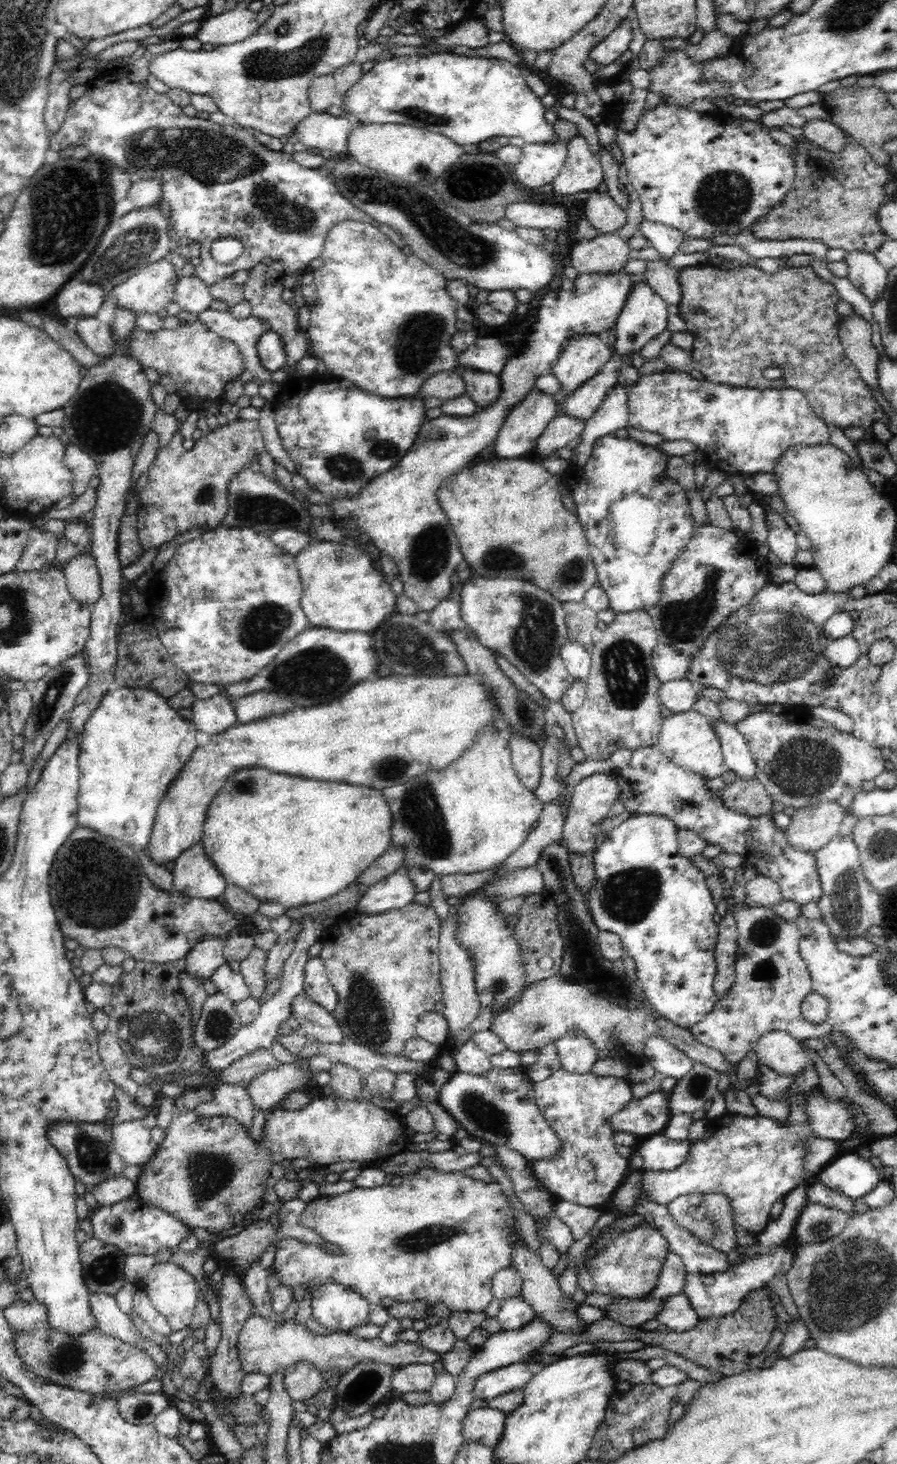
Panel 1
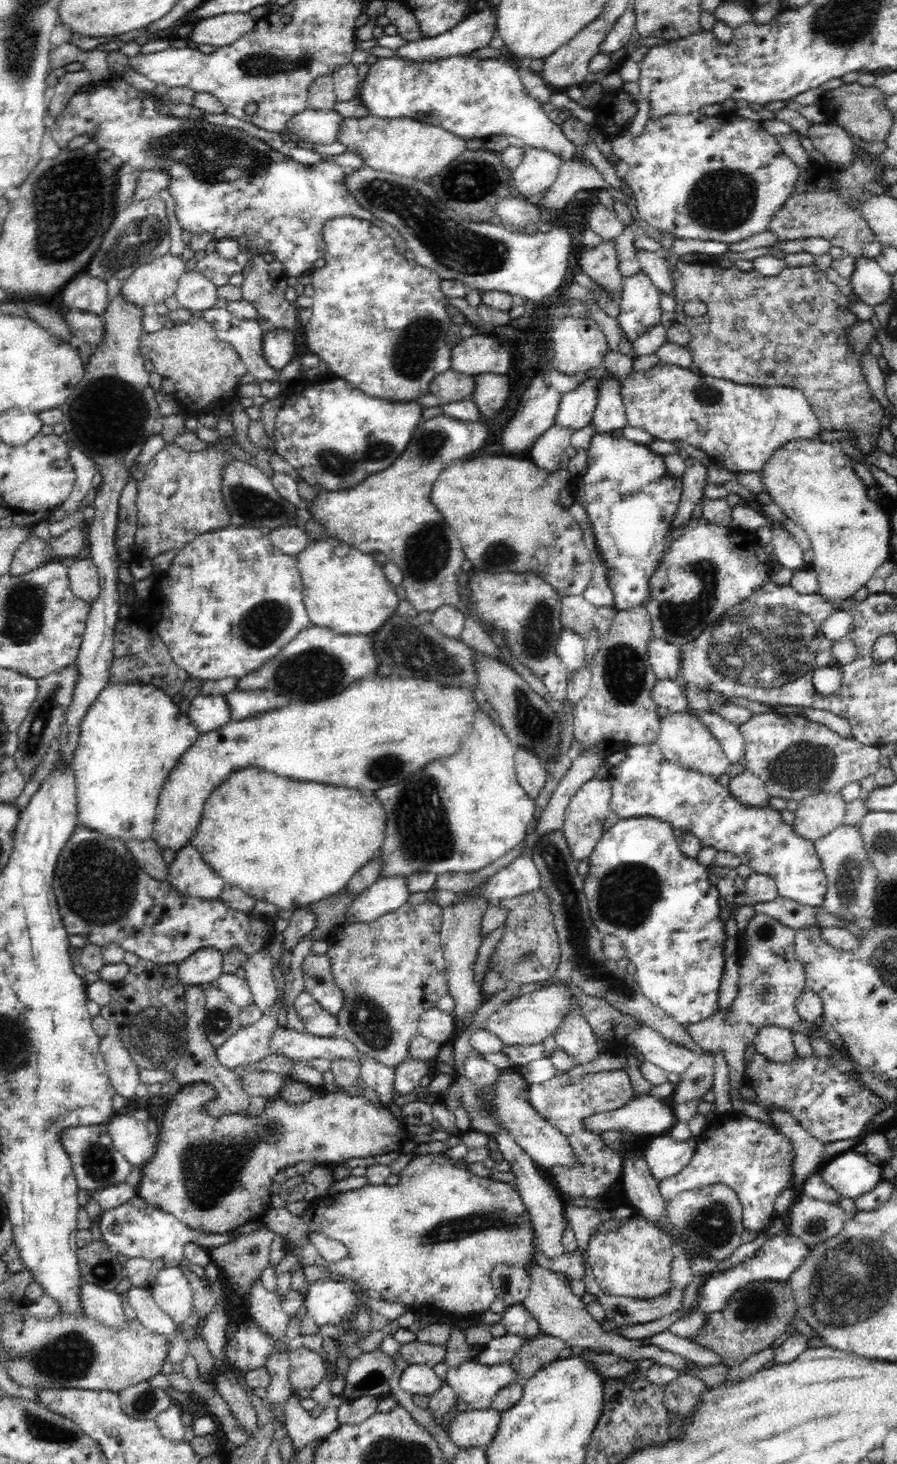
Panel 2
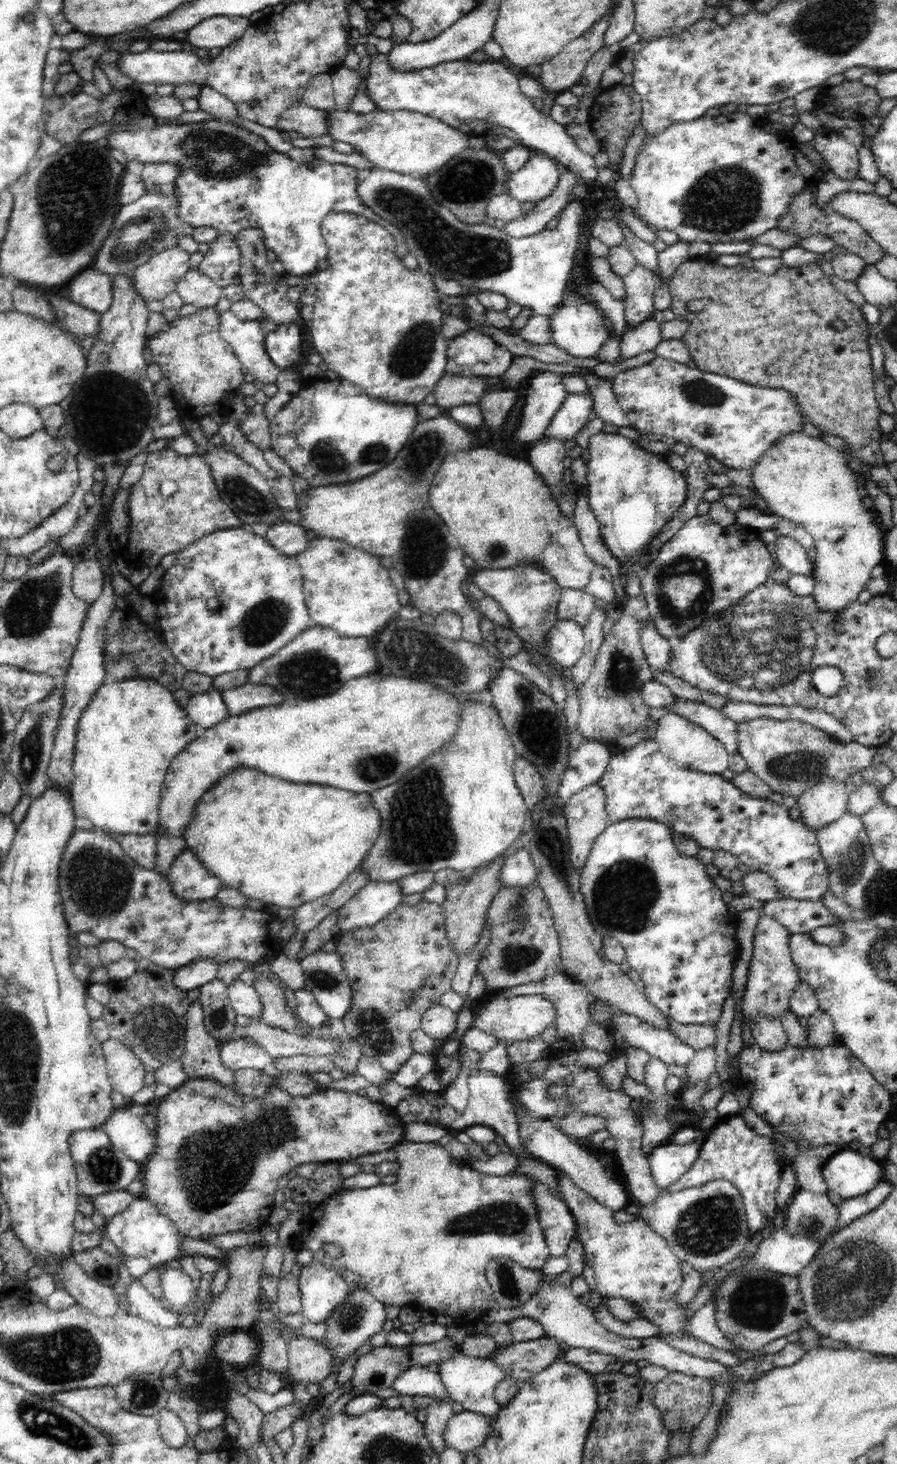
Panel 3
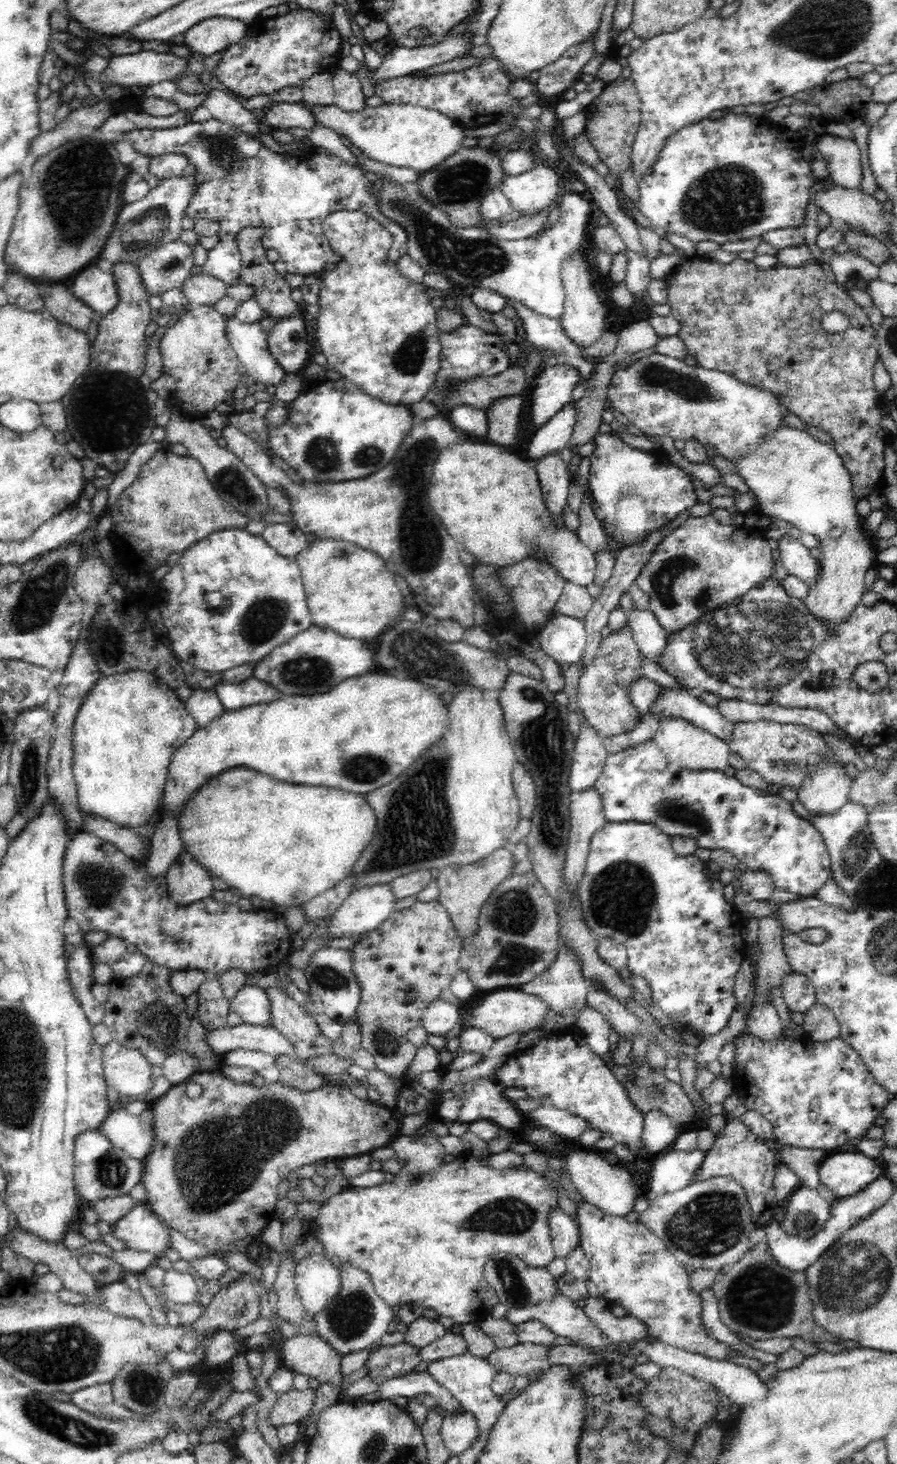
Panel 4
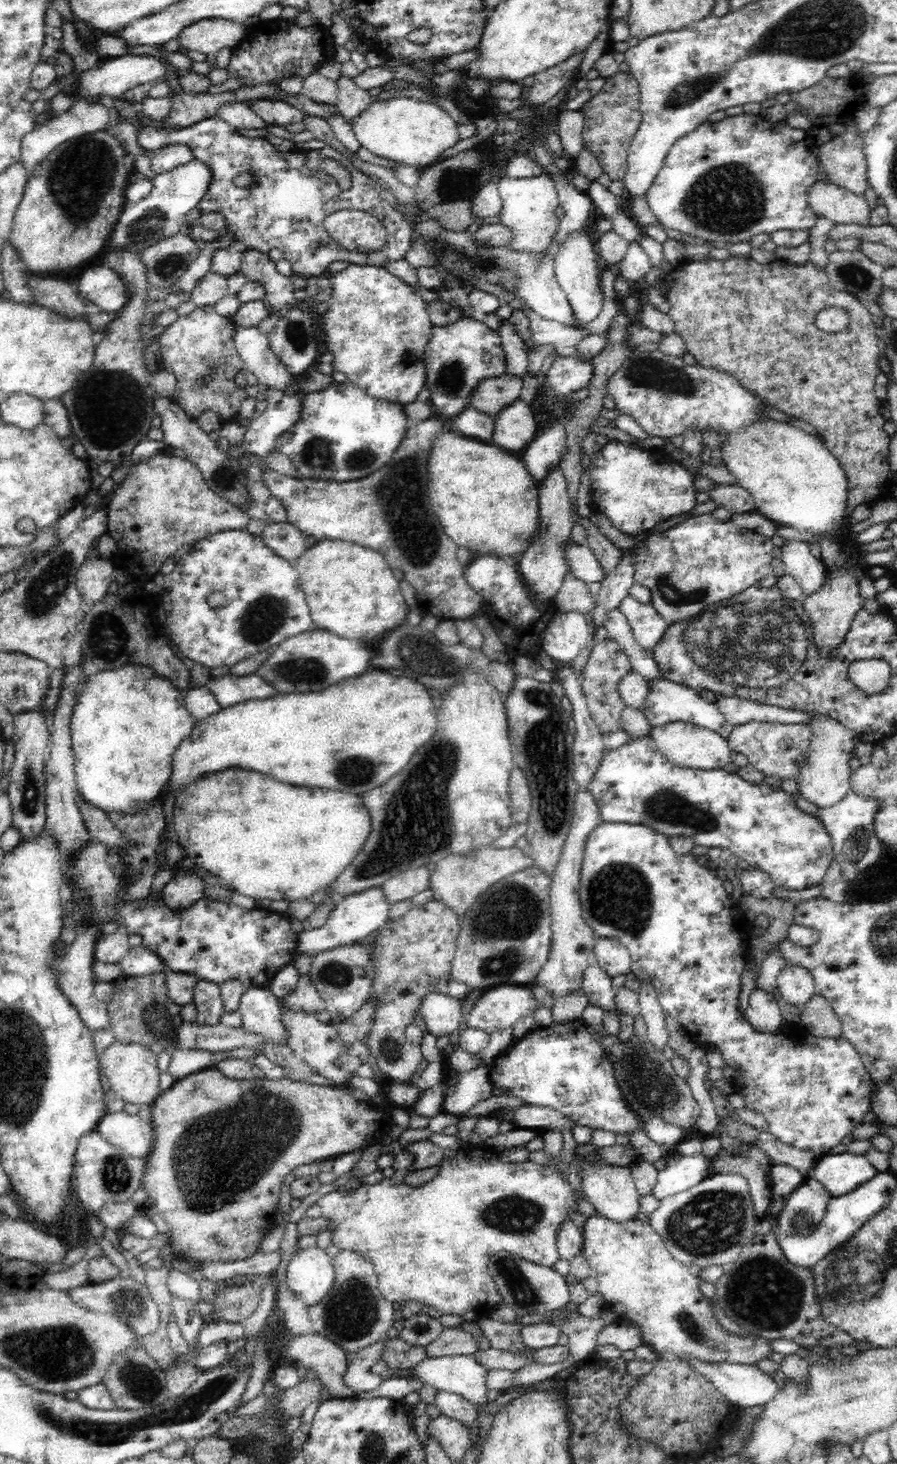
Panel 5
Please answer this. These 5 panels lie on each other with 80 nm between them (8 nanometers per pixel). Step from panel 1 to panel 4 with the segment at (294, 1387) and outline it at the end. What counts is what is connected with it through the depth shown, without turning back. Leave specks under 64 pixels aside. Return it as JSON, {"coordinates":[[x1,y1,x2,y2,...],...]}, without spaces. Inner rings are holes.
{"coordinates":[[316,1335,293,1336,284,1342,282,1353,286,1369,320,1383,331,1382,338,1393,345,1379,341,1372,342,1355,323,1338]]}

